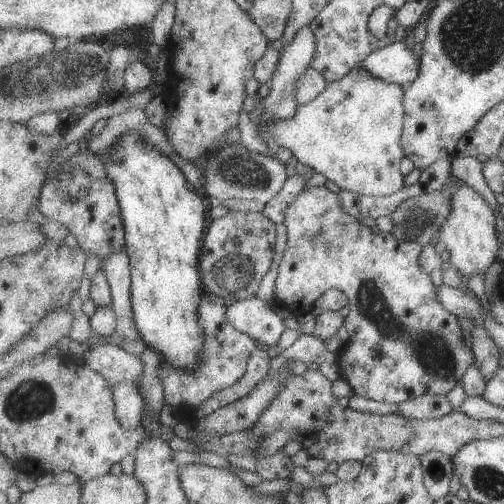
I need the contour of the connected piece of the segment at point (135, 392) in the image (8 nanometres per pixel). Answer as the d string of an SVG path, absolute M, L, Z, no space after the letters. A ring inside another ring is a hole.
M117 383L113 389L119 422L129 430L139 430L143 424L144 401L136 384Z

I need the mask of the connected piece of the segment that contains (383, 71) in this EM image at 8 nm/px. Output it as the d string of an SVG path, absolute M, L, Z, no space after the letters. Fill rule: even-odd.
M401 40L375 50L359 67L368 70L375 78L407 88L419 78L422 61L421 56L417 58L413 49Z

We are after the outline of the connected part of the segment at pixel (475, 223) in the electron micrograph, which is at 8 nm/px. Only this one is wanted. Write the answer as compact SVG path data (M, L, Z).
M457 181L450 194L452 197L451 212L441 225L439 241L447 255L450 266L458 268L467 278L471 274L484 273L497 258L499 252L499 235L497 230L498 218L494 208L479 194L463 181Z

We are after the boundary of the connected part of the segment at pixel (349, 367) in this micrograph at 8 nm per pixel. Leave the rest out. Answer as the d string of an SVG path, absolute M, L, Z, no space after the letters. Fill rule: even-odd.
M327 186L304 187L294 198L294 201L285 210L284 224L287 228L287 243L278 267L278 275L274 286L274 304L287 308L293 314L305 314L314 308L316 300L328 290L342 290L350 300L349 314L345 317L344 325L349 329L351 338L349 344L339 354L342 376L350 382L357 395L371 400L383 401L400 405L402 402L417 398L424 393L432 395L448 395L462 380L468 368L476 362L474 350L466 343L466 334L460 323L460 318L455 316L447 307L438 300L438 286L433 284L431 276L419 262L424 246L419 242L405 242L395 238L391 232L381 231L378 234L371 232L371 227L361 224L358 218L351 216L343 207L338 194L331 192Z

